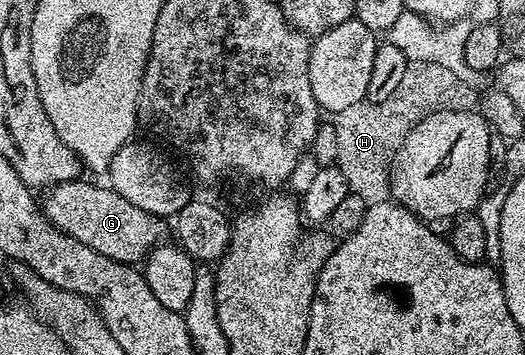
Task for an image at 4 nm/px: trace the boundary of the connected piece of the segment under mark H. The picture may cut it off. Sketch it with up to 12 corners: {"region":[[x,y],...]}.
{"region":[[407,61],[383,102],[335,113],[337,167],[367,205],[390,196],[392,157],[424,118],[473,111],[478,92]]}

